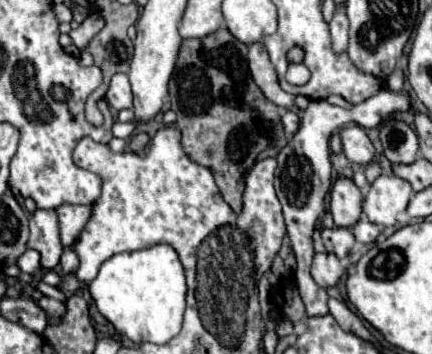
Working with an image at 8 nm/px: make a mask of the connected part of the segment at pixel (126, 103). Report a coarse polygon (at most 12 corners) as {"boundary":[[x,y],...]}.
{"boundary":[[125,73],[111,79],[107,103],[121,111],[133,107]]}

